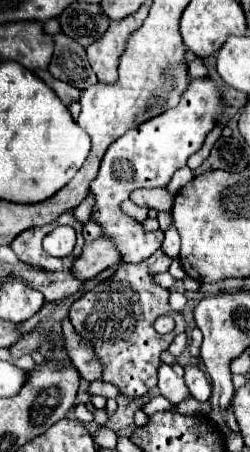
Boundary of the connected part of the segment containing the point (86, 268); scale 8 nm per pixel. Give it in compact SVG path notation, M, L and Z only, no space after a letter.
M98 237L94 241L84 243L84 249L80 253L80 257L74 259L70 273L80 279L80 281L88 281L94 275L98 275L100 271L108 269L110 265L118 265L120 253L114 245L114 241L106 239L106 237Z

